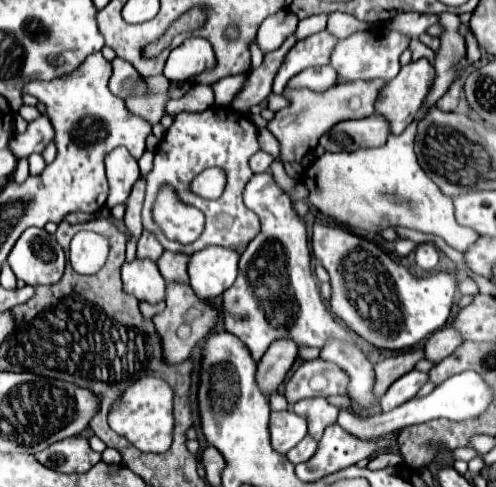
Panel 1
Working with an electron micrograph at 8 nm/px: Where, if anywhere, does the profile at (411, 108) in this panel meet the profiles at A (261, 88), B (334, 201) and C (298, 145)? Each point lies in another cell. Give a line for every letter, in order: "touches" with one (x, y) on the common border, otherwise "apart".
A: apart
B: touches (404, 130)
C: touches (378, 96)

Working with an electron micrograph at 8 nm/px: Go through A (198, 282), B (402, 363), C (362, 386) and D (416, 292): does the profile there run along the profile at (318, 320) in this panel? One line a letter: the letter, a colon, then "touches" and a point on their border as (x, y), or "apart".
A: touches (235, 279)
B: apart
C: touches (338, 340)
D: touches (338, 318)

